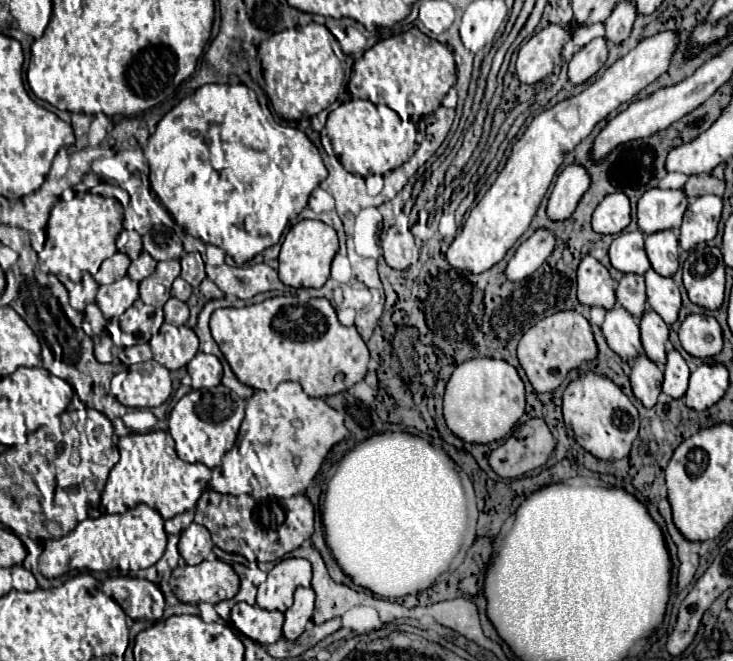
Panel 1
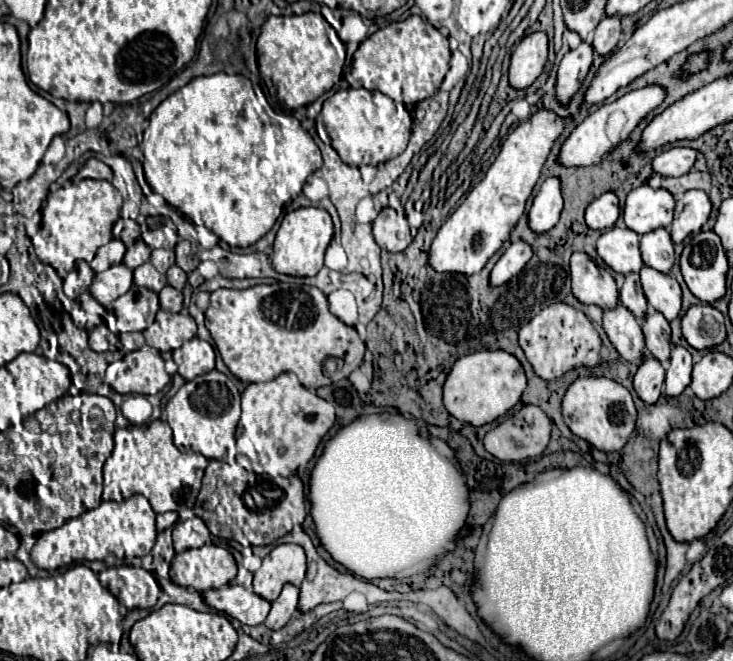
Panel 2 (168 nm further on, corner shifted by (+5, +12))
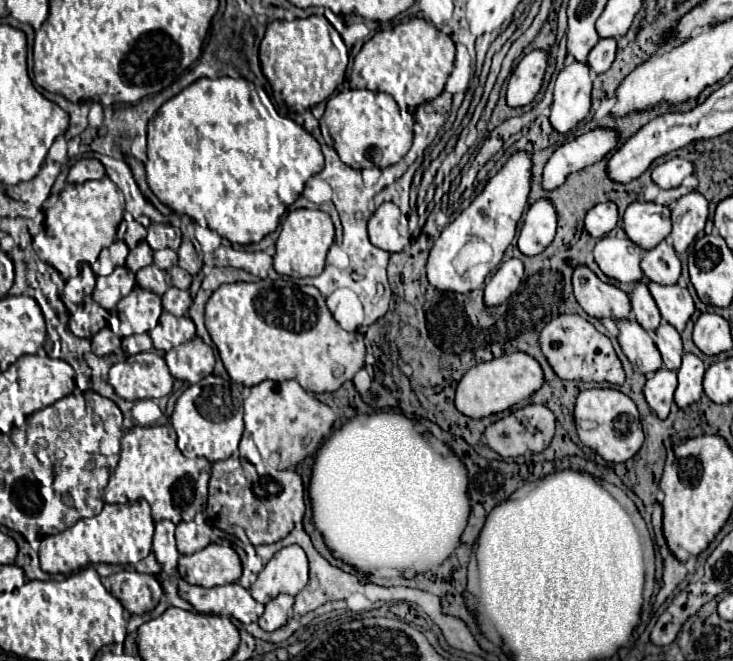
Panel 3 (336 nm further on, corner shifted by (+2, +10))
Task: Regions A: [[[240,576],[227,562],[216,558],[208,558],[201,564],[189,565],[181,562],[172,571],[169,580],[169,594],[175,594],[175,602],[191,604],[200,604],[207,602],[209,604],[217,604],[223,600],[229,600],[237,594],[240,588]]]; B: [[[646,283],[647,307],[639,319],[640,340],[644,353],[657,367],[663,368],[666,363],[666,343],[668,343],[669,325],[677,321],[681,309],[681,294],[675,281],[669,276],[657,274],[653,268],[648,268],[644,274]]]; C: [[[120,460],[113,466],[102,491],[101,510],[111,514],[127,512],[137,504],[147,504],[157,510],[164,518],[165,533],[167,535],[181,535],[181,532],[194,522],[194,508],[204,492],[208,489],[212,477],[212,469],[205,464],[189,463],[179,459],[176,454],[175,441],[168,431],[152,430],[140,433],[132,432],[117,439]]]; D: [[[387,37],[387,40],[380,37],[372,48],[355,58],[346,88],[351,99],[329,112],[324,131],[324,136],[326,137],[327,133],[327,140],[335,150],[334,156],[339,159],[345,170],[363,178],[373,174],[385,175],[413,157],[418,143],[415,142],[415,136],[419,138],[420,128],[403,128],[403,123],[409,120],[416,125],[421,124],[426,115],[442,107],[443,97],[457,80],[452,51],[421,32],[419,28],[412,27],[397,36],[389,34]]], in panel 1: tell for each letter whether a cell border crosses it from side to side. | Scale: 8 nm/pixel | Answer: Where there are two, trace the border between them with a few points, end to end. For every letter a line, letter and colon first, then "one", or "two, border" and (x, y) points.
A: one
B: two, border (647, 306), (658, 315), (668, 325)
C: two, border (193, 511), (186, 509), (164, 521)
D: two, border (351, 99), (368, 99), (374, 103), (386, 105), (405, 121)

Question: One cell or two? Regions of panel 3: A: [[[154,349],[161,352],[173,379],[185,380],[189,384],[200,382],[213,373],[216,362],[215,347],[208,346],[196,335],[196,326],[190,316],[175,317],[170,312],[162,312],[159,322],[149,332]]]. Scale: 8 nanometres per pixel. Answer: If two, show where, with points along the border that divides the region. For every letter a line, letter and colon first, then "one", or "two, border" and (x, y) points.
A: two, border (196, 335), (179, 345), (175, 345), (163, 354)

